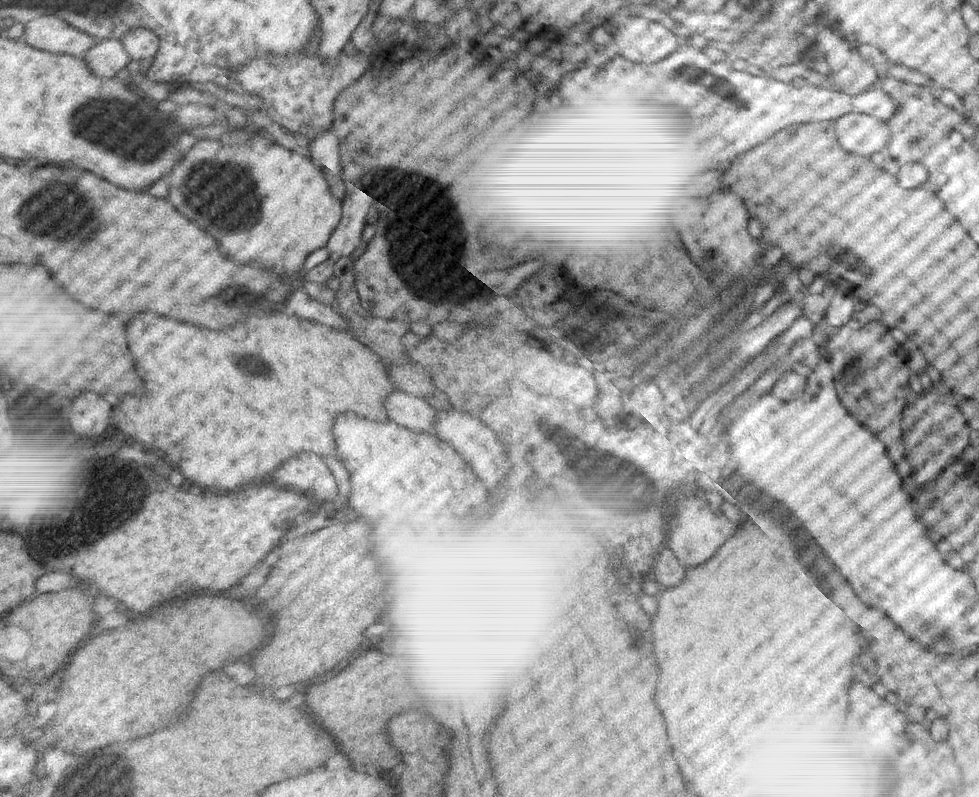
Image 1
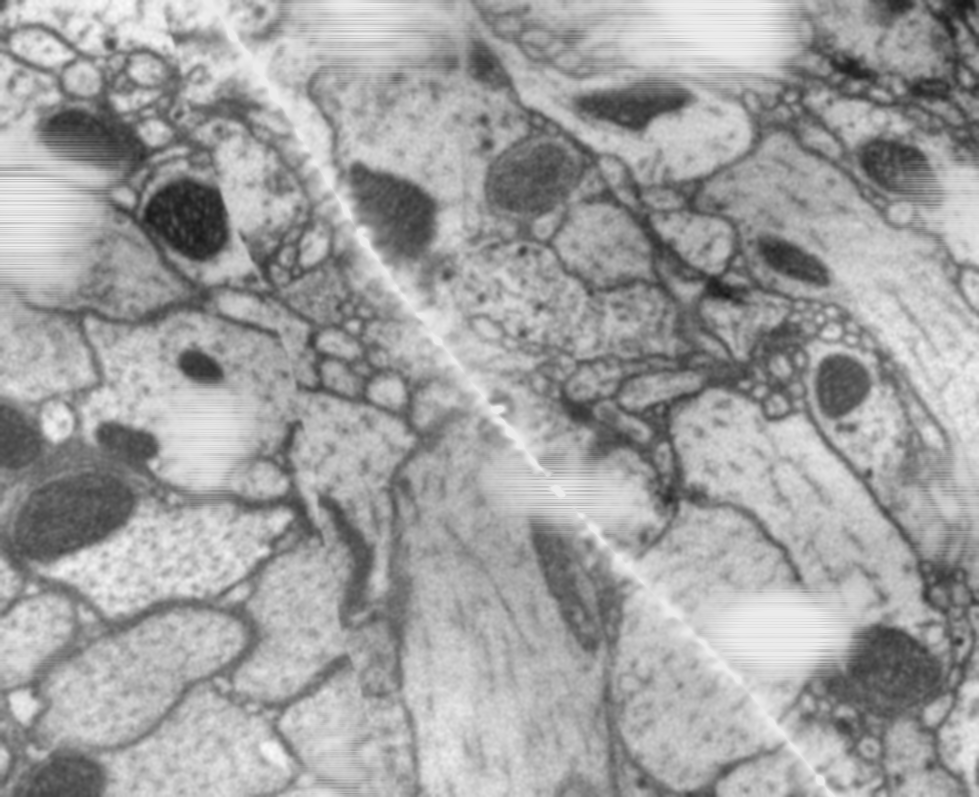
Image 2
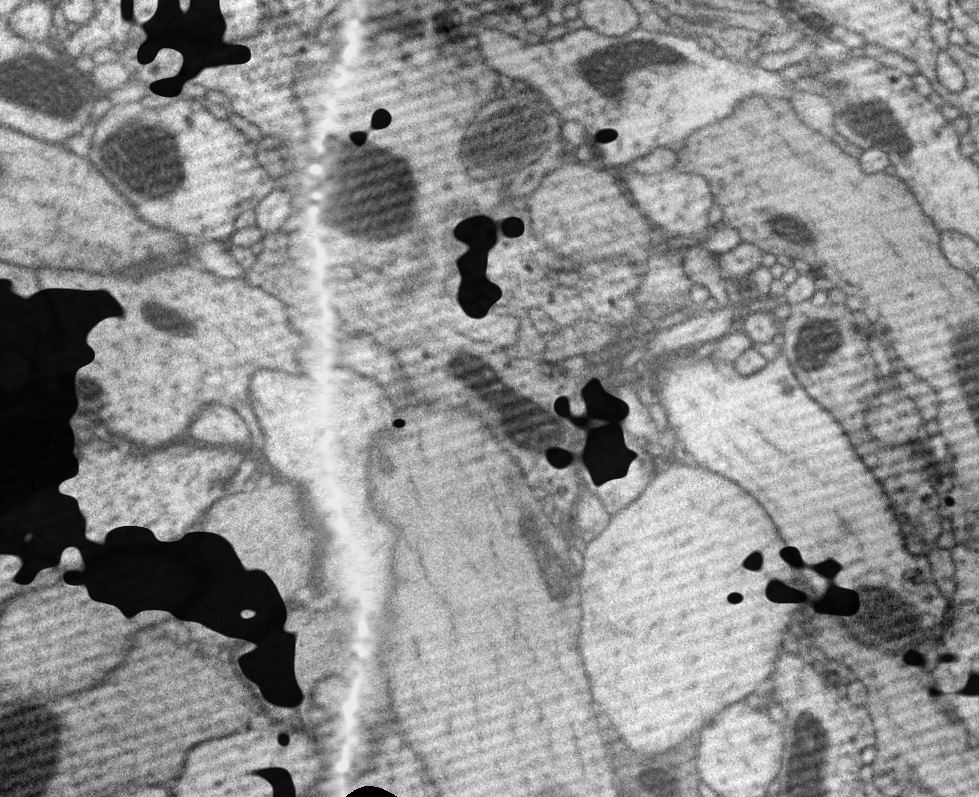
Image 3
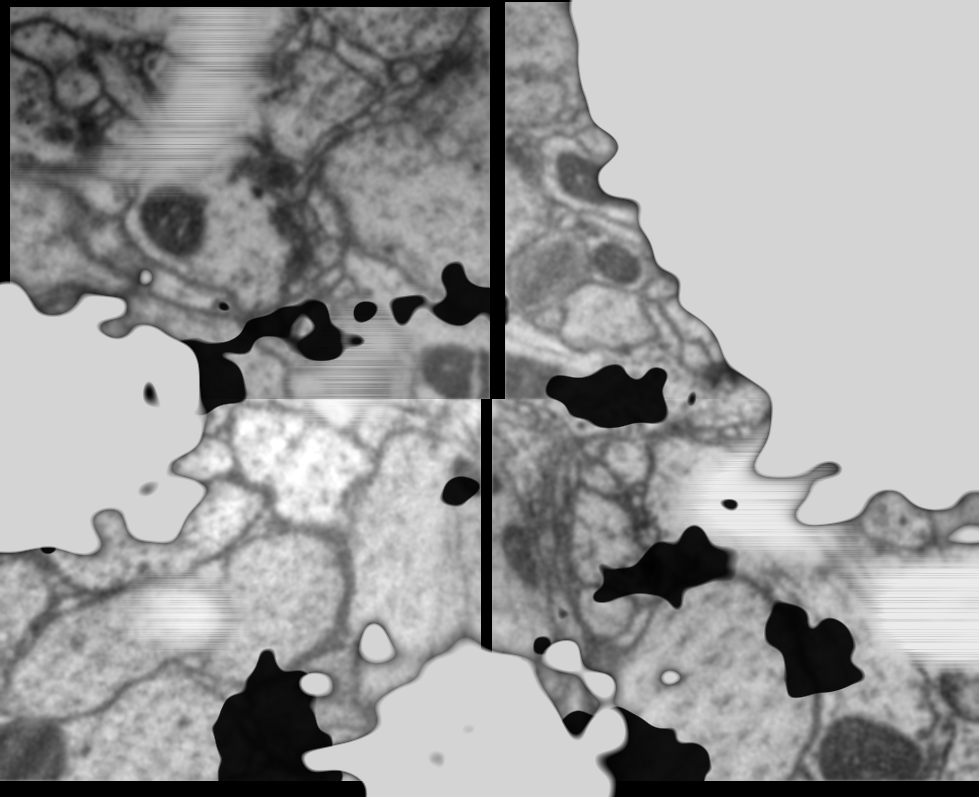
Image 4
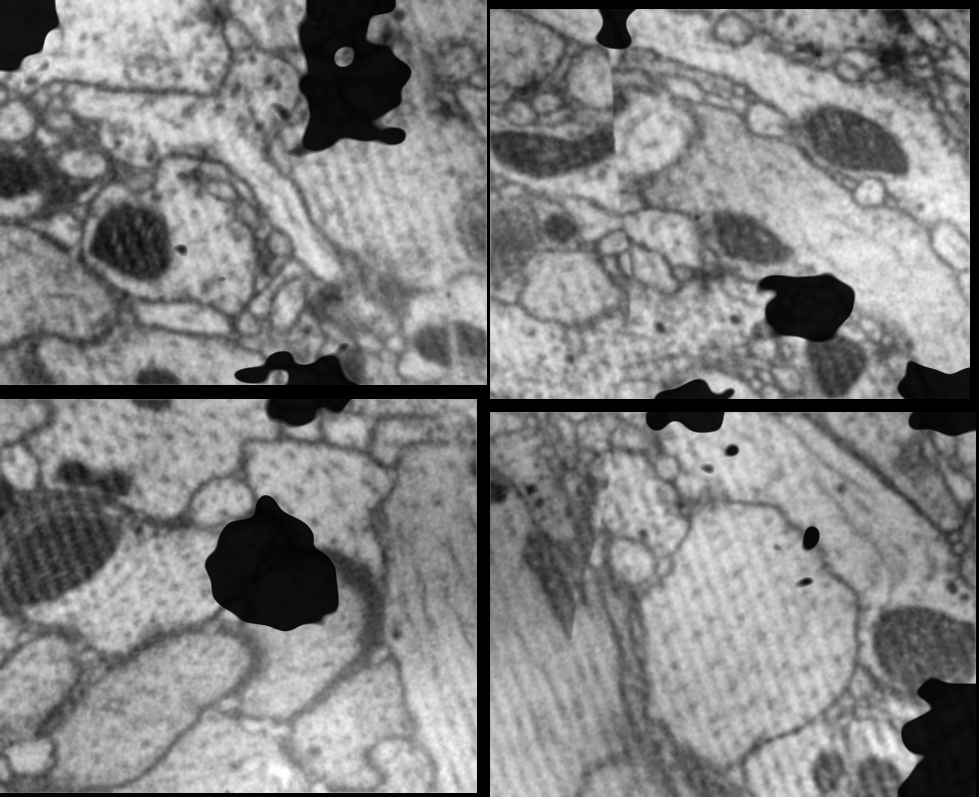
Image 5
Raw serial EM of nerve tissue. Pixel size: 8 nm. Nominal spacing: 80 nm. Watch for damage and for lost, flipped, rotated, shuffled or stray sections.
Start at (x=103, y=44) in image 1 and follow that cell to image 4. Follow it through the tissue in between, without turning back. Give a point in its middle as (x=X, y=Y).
(x=74, y=92)

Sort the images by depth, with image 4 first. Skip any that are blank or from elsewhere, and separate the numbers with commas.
4, 5, 2, 3, 1

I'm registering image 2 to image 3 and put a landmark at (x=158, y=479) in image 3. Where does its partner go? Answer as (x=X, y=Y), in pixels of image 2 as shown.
(x=202, y=537)

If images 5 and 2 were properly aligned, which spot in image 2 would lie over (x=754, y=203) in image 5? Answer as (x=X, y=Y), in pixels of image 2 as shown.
(x=781, y=213)

